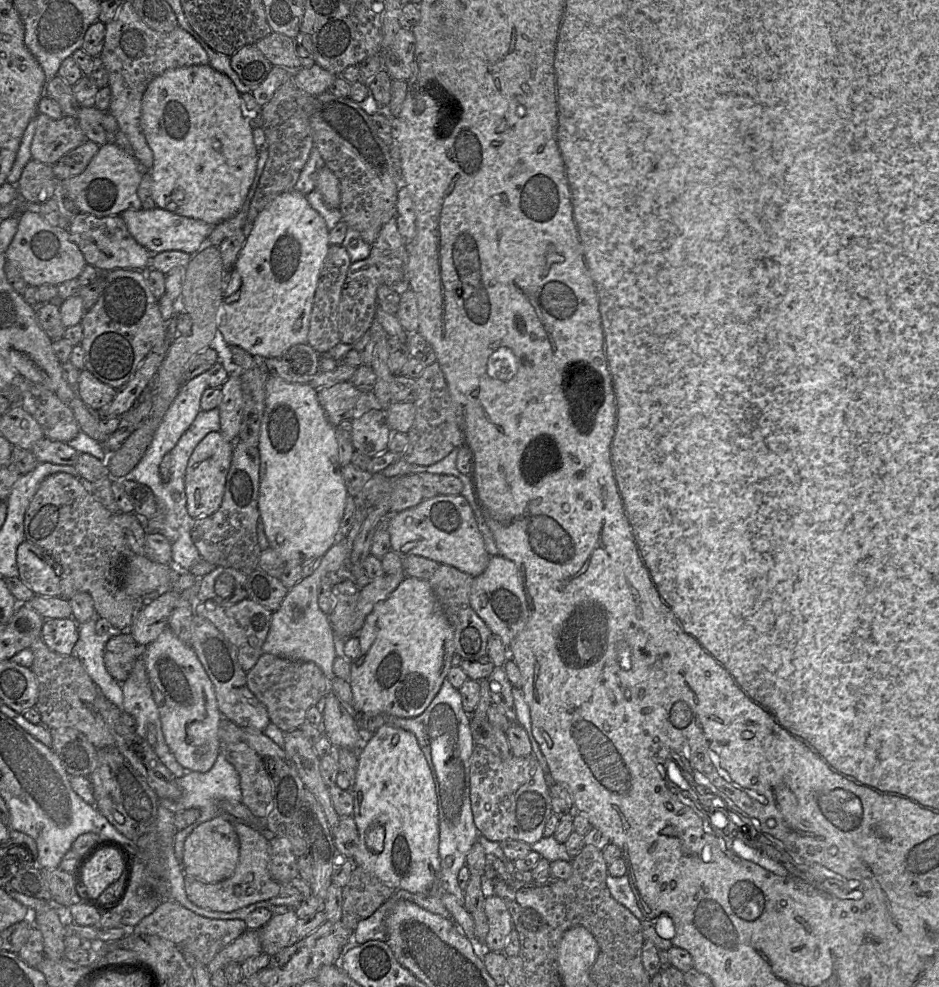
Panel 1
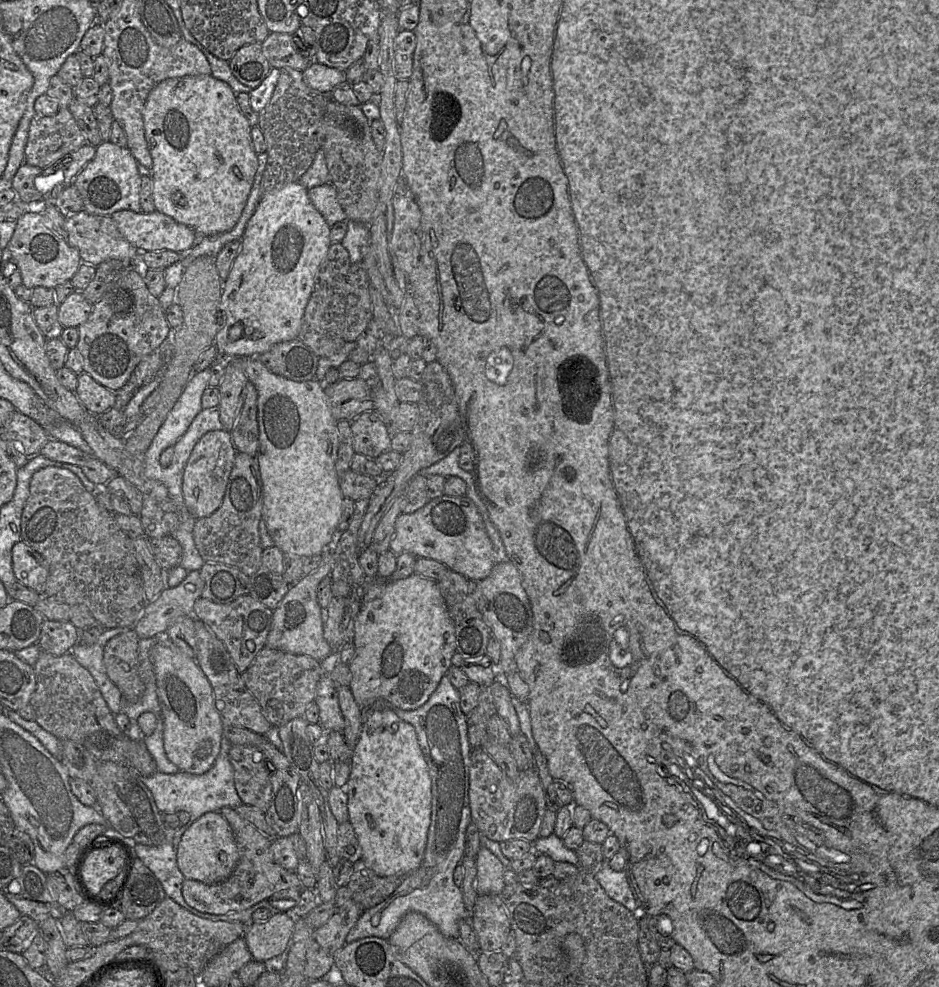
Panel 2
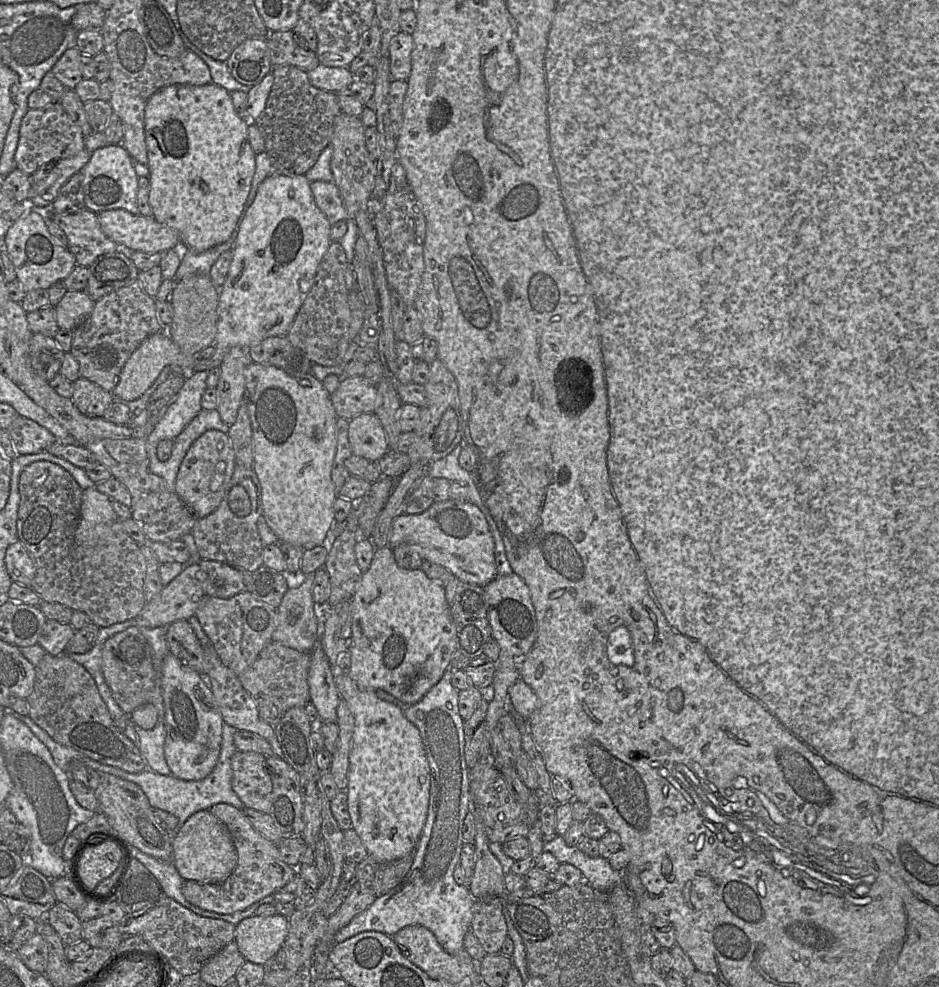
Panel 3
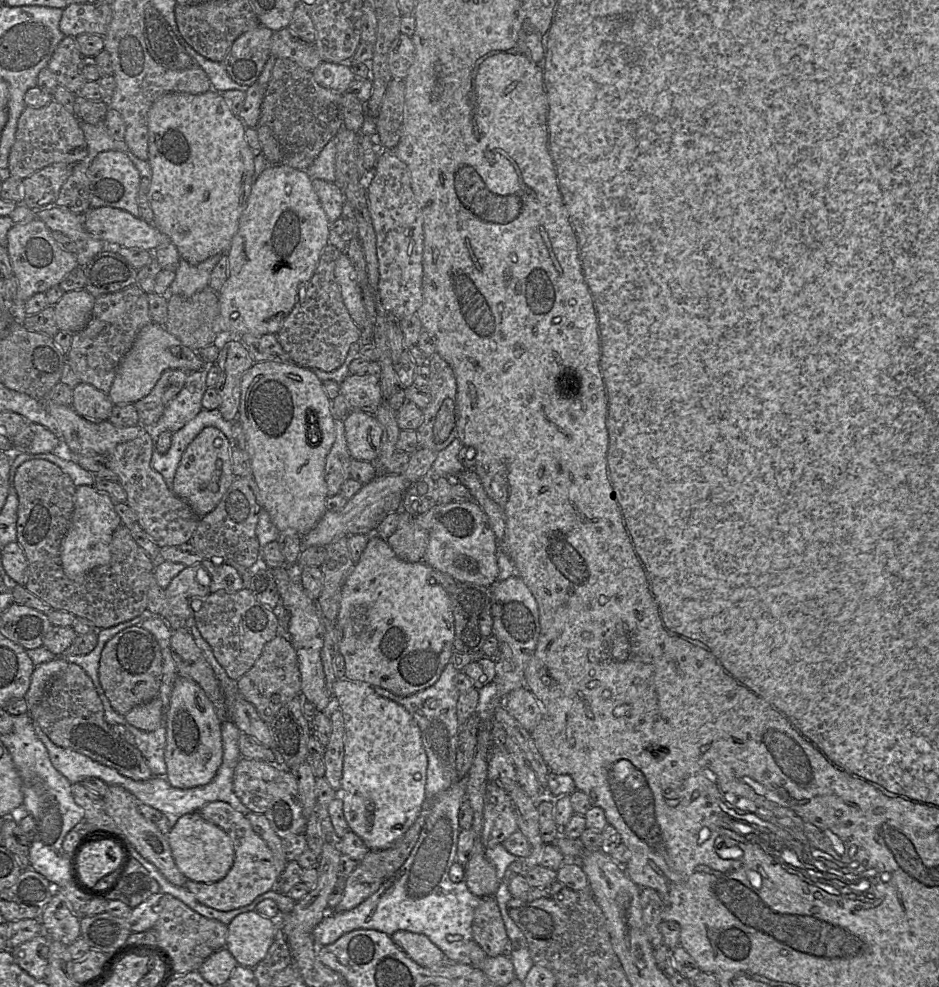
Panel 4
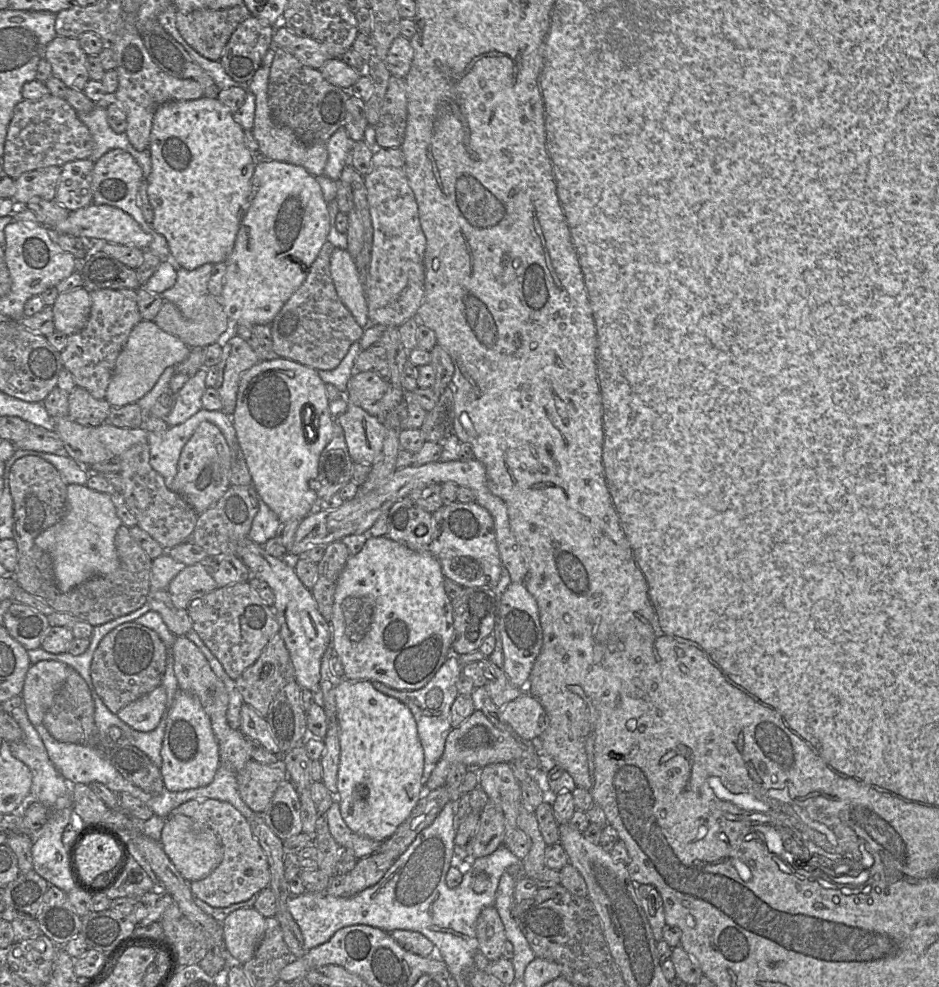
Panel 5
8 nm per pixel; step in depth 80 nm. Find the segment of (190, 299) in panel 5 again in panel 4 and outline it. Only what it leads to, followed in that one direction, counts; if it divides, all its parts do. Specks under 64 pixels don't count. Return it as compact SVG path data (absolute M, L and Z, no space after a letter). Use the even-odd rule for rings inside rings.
M219 253L198 265L191 265L180 258L175 279L170 285L169 294L191 297L209 287L211 272L225 253Z

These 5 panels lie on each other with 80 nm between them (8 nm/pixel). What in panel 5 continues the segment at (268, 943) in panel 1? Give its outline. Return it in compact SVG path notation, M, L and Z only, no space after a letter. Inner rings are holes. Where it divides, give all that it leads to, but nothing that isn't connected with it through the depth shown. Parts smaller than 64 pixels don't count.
M254 907L235 910L225 918L225 947L235 963L243 965L254 956L265 933L265 919Z

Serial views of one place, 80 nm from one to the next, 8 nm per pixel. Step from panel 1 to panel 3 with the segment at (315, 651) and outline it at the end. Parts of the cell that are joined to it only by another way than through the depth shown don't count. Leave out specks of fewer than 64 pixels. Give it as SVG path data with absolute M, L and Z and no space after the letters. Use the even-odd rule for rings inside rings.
M314 573L287 574L286 579L289 589L276 609L276 629L272 634L271 640L300 652L310 653L318 643L318 618L315 613L312 592Z

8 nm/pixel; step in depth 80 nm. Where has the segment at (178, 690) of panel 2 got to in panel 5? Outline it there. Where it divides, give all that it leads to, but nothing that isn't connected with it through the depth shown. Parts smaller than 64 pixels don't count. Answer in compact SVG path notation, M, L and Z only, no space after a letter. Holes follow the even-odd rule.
M185 691L176 694L167 718L167 726L161 750L160 768L166 790L179 792L209 785L220 766L219 747L209 716L198 699Z

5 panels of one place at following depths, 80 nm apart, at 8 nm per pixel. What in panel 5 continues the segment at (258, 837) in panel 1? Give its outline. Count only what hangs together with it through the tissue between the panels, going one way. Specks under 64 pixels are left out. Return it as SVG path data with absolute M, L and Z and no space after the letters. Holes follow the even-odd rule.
M216 799L190 800L171 815L184 815L199 826L211 830L220 840L223 858L210 875L190 883L193 895L212 907L226 908L247 901L269 886L270 871L267 856L252 833L248 820L228 802Z

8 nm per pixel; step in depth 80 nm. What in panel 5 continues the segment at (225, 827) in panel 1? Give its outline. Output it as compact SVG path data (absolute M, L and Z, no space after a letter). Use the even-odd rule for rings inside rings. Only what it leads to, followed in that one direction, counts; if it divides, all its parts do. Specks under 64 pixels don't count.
M171 815L165 819L160 843L177 870L189 882L206 878L223 858L219 838L208 828L199 826L184 815Z

